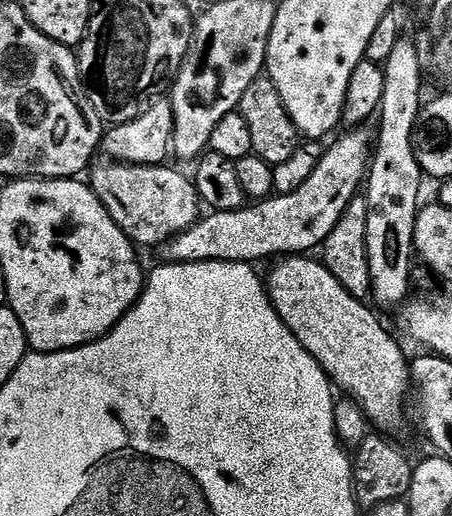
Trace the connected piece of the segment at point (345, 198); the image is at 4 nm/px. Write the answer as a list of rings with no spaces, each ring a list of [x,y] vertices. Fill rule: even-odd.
[[[356,126],[351,130],[348,130],[348,133],[345,134],[341,140],[333,139],[325,152],[322,152],[322,155],[317,159],[316,165],[314,166],[314,174],[310,178],[306,178],[306,182],[302,182],[302,186],[298,186],[298,190],[294,190],[290,194],[273,194],[268,197],[267,200],[262,200],[259,202],[249,203],[247,206],[240,209],[236,209],[233,212],[217,212],[213,211],[210,215],[204,214],[201,215],[200,219],[196,221],[195,224],[191,224],[184,232],[180,232],[176,236],[173,236],[172,239],[167,240],[166,243],[162,246],[162,252],[164,252],[163,259],[170,264],[205,264],[211,260],[221,260],[223,264],[226,262],[234,262],[235,264],[252,264],[257,262],[256,260],[268,260],[271,261],[273,258],[287,258],[290,256],[295,256],[297,254],[308,254],[311,248],[319,249],[323,245],[327,236],[331,234],[331,231],[338,226],[338,222],[343,218],[344,212],[352,204],[352,201],[357,199],[359,190],[361,191],[362,185],[366,180],[366,171],[370,163],[370,157],[374,151],[374,136],[373,133],[368,133],[369,129],[364,126]]]

